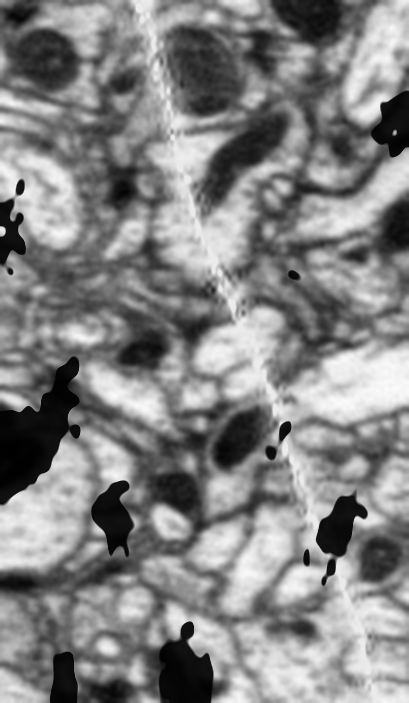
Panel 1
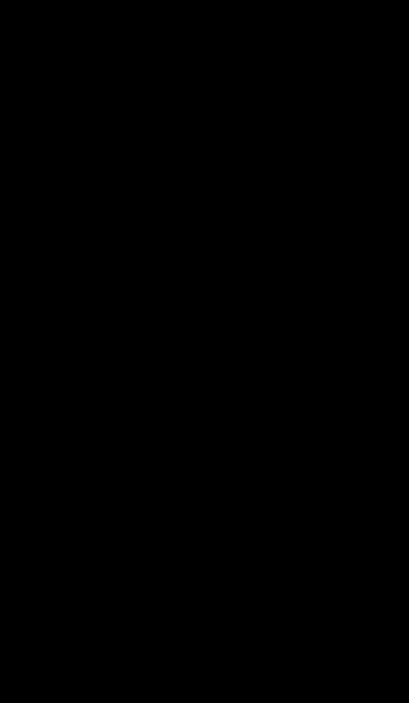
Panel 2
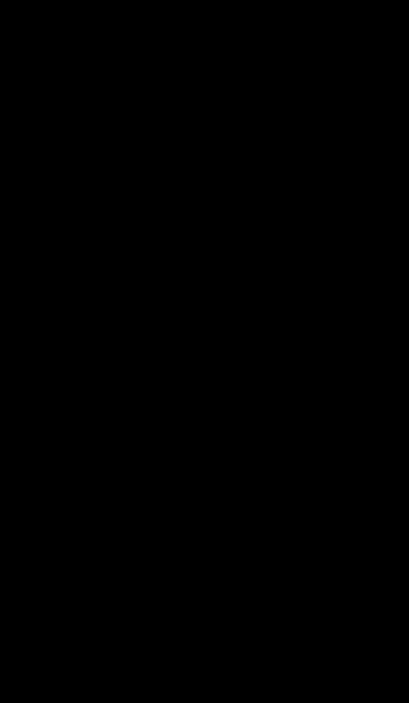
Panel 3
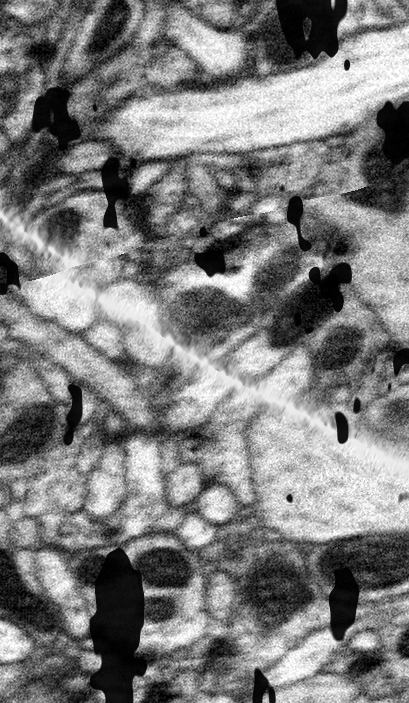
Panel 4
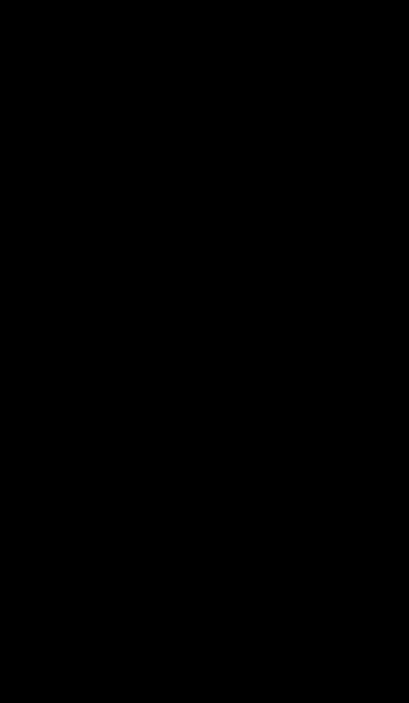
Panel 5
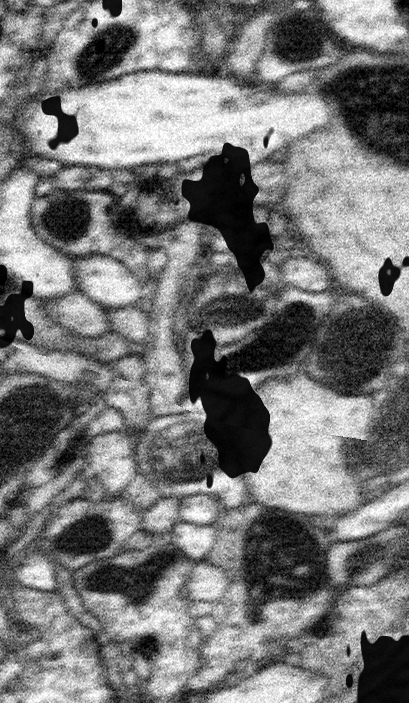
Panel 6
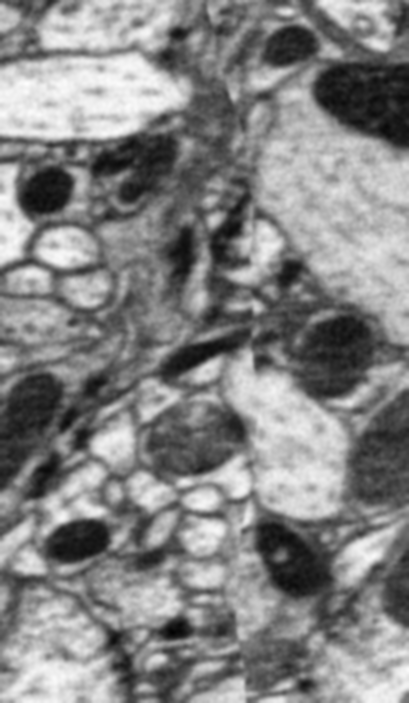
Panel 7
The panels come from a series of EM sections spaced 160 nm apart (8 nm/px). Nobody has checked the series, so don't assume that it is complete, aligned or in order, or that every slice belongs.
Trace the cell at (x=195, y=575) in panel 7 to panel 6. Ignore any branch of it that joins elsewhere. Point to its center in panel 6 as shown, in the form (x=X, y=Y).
(x=204, y=582)

